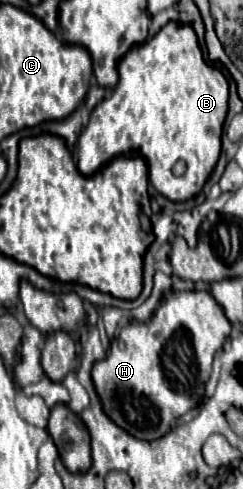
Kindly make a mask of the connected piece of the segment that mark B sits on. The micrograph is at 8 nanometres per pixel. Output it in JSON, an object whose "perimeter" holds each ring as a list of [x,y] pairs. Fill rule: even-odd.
{"perimeter":[[[171,21],[149,41],[131,47],[121,59],[119,83],[115,85],[111,95],[93,109],[89,123],[77,141],[77,167],[83,175],[93,175],[105,163],[109,163],[109,159],[117,155],[137,153],[147,161],[149,179],[161,195],[171,201],[187,201],[203,189],[205,181],[217,165],[223,121],[227,115],[227,99],[227,79],[221,71],[217,71],[203,59],[193,27]],[[177,161],[187,163],[187,171],[183,175],[173,173]]]}

